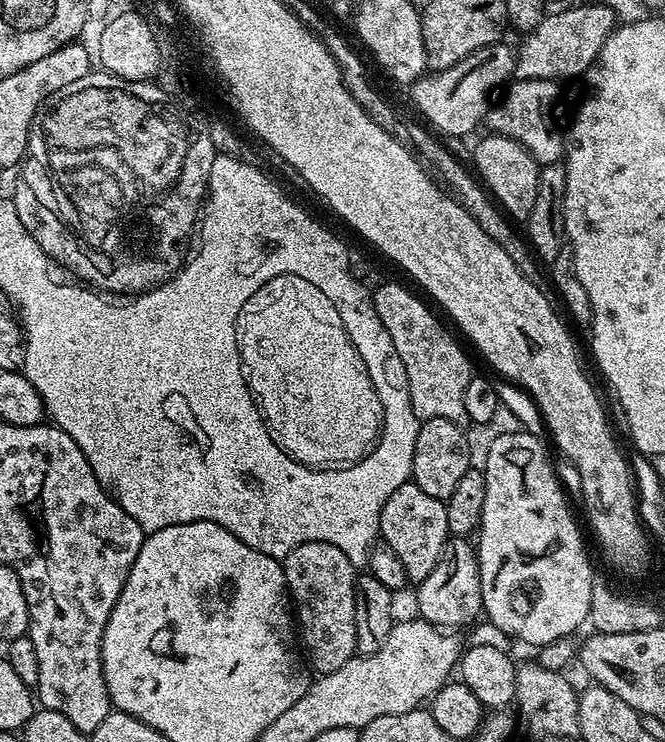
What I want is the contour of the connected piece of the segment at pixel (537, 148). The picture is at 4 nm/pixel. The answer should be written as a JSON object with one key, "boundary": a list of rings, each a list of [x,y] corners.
{"boundary":[[[517,79],[489,111],[487,127],[492,127],[489,129],[495,135],[505,136],[523,145],[541,166],[561,163],[566,156],[566,132],[560,129],[560,120],[556,117],[556,111],[560,108],[560,88],[561,85],[554,80]]]}

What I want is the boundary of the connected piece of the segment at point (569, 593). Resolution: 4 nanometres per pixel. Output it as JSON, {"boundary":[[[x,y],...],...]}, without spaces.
{"boundary":[[[520,431],[514,434],[502,434],[501,437],[490,441],[486,451],[483,453],[484,464],[482,471],[486,482],[486,498],[482,502],[482,518],[478,529],[480,536],[480,589],[482,590],[482,612],[486,617],[492,619],[492,624],[500,632],[505,632],[508,636],[517,636],[524,644],[539,646],[549,644],[563,636],[572,636],[575,628],[580,628],[588,620],[590,610],[590,594],[594,577],[592,577],[592,564],[588,561],[588,552],[584,549],[584,540],[580,537],[580,528],[576,525],[576,520],[572,517],[572,512],[568,509],[568,500],[564,497],[564,488],[560,485],[560,480],[556,477],[556,472],[552,469],[552,464],[548,461],[548,452],[544,449],[544,440],[539,436],[532,436],[530,433]]]}

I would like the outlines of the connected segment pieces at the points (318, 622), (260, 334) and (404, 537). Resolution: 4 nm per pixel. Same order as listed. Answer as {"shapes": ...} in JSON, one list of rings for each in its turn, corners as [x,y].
{"shapes":[[[[302,542],[302,546],[294,546],[294,550],[282,558],[282,563],[298,632],[304,635],[303,651],[310,668],[316,674],[323,674],[338,670],[338,666],[346,666],[346,662],[357,655],[357,568],[342,550],[338,550],[338,546],[330,546],[330,542]]],[[[282,274],[281,277],[271,278],[249,301],[242,306],[236,322],[236,344],[240,351],[240,366],[244,370],[244,380],[248,383],[248,389],[252,399],[256,402],[256,408],[260,412],[260,417],[264,419],[266,430],[270,438],[274,438],[277,449],[289,460],[297,460],[300,464],[305,464],[308,468],[320,469],[322,471],[348,470],[358,462],[371,459],[375,451],[380,449],[383,435],[386,431],[384,421],[384,411],[382,402],[378,402],[378,394],[374,390],[374,382],[370,382],[370,374],[348,337],[348,326],[345,317],[338,314],[334,308],[334,302],[326,298],[326,294],[313,283],[305,278],[296,277],[294,274]]],[[[411,482],[398,486],[398,490],[386,498],[386,506],[382,506],[380,536],[402,562],[409,581],[424,580],[445,555],[444,543],[450,540],[445,501],[426,494],[426,490]]]]}

